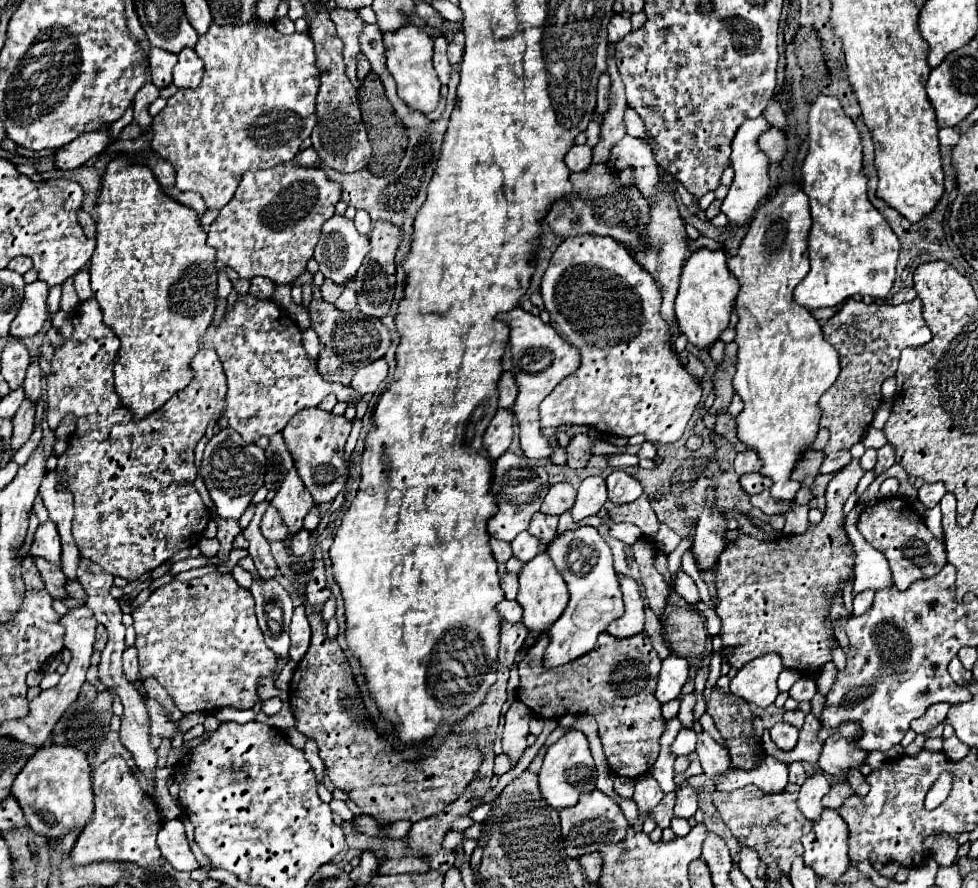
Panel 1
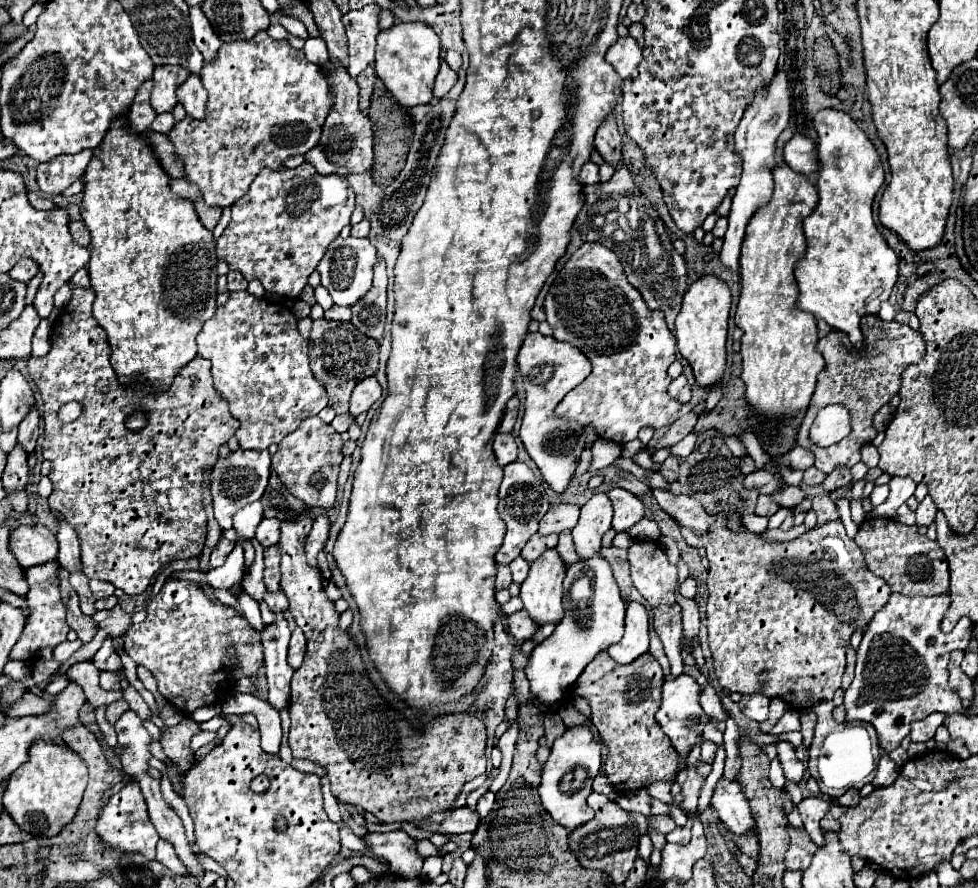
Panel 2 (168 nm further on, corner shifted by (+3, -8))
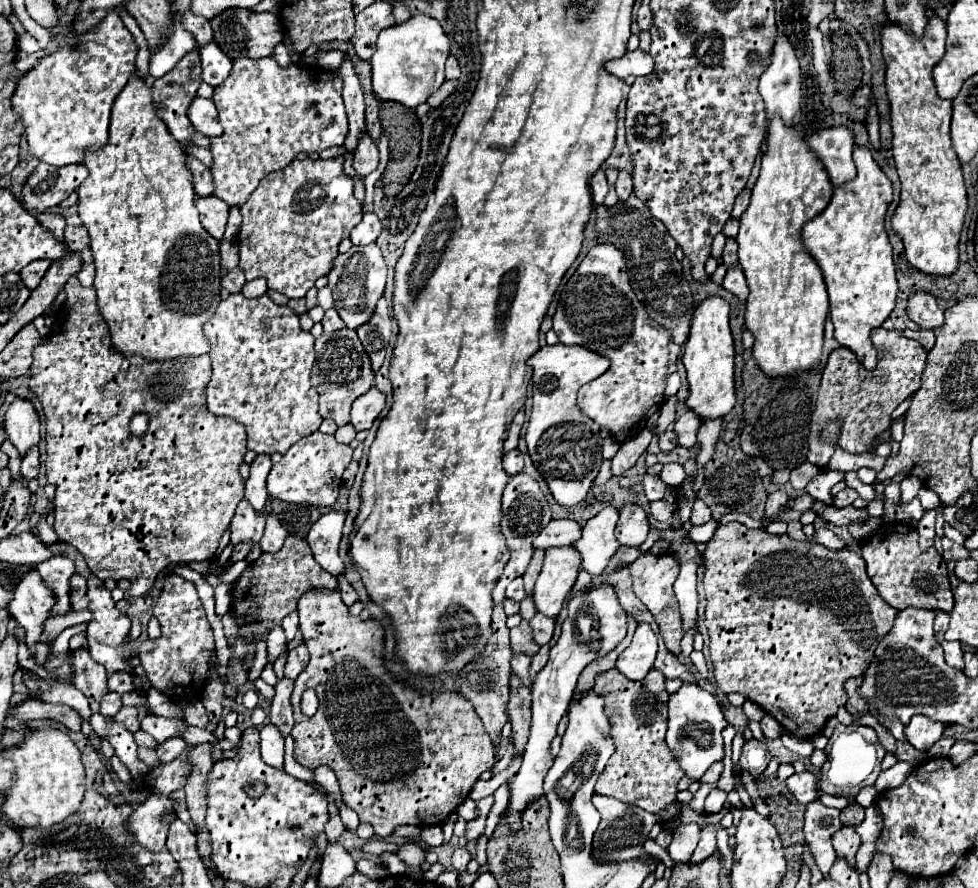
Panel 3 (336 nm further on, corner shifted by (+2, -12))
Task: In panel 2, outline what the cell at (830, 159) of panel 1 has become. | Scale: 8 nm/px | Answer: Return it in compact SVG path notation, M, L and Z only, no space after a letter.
M821 109L813 117L813 125L817 131L817 151L819 151L819 179L815 183L819 201L809 217L803 221L805 237L807 237L807 253L797 265L797 283L799 283L799 299L797 307L801 311L811 313L817 319L827 321L833 329L845 331L855 347L861 347L863 335L859 329L859 321L863 315L875 315L879 311L881 301L887 301L891 289L897 281L899 257L887 245L883 235L877 231L871 205L873 197L883 185L883 167L873 143L867 135L857 127L857 123L845 113L837 109Z

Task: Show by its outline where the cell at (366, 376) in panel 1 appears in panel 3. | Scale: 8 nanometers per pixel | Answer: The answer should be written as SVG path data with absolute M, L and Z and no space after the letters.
M376 387L360 395L352 405L352 421L350 421L356 427L356 431L368 431L376 421L376 417L380 415L380 411L384 409L384 403L386 397Z

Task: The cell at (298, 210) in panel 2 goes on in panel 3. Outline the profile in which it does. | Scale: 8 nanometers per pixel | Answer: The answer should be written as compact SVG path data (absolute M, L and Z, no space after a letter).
M344 157L332 159L304 159L292 161L288 167L270 173L258 189L248 197L248 201L240 207L242 211L242 227L238 233L240 245L240 267L246 273L246 279L252 281L256 277L268 279L268 287L276 289L290 299L300 299L314 287L314 281L322 275L328 275L332 269L332 261L338 255L338 245L342 239L350 235L358 221L362 221L362 207L354 199L354 181L344 173Z

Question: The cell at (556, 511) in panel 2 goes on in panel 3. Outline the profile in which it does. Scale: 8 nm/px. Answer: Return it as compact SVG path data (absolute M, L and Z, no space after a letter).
M552 519L544 531L534 539L534 549L550 549L562 545L574 545L580 539L580 525L570 519Z

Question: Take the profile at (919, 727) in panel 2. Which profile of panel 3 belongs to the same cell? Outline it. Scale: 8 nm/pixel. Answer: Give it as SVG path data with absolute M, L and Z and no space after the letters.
M914 715L914 719L906 725L906 741L912 743L918 751L928 751L944 733L944 723L926 719L924 715Z

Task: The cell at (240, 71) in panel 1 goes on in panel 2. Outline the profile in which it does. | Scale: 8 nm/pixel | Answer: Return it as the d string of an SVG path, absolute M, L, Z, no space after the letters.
M259 31L253 39L223 43L217 55L203 63L201 75L209 93L205 117L193 119L185 115L185 119L173 125L167 137L175 147L175 155L181 159L185 179L201 189L205 205L227 207L235 203L247 193L251 181L263 167L279 169L285 159L305 155L317 145L323 121L333 105L327 77L319 65L307 61L303 51L293 49L289 41L275 41L267 31Z

